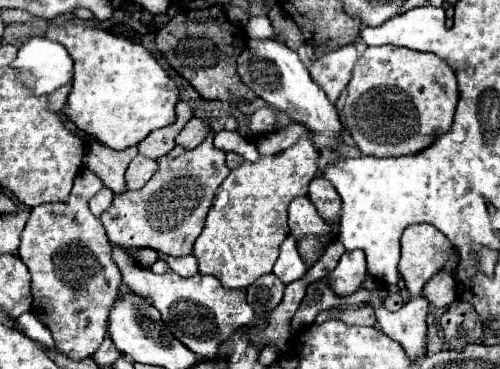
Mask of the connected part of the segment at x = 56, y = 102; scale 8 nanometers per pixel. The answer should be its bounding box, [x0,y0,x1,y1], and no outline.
[48,84,70,112]

